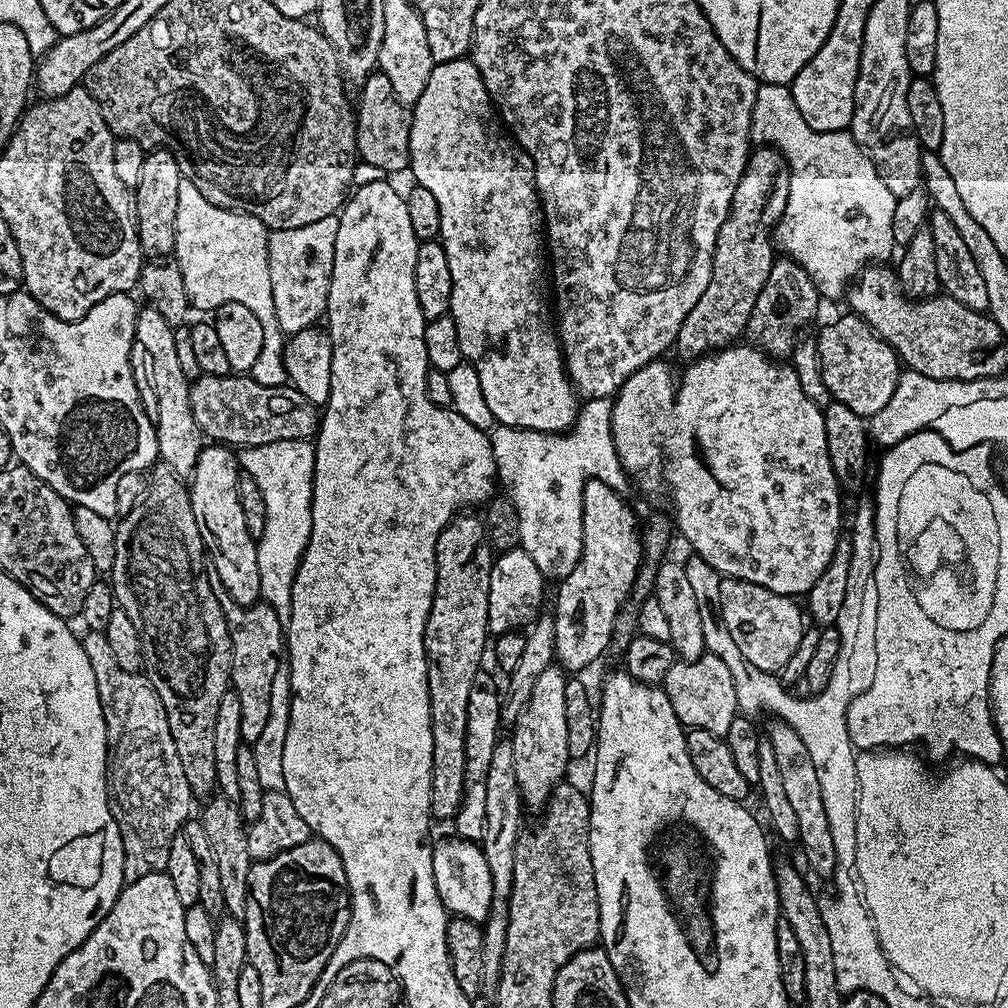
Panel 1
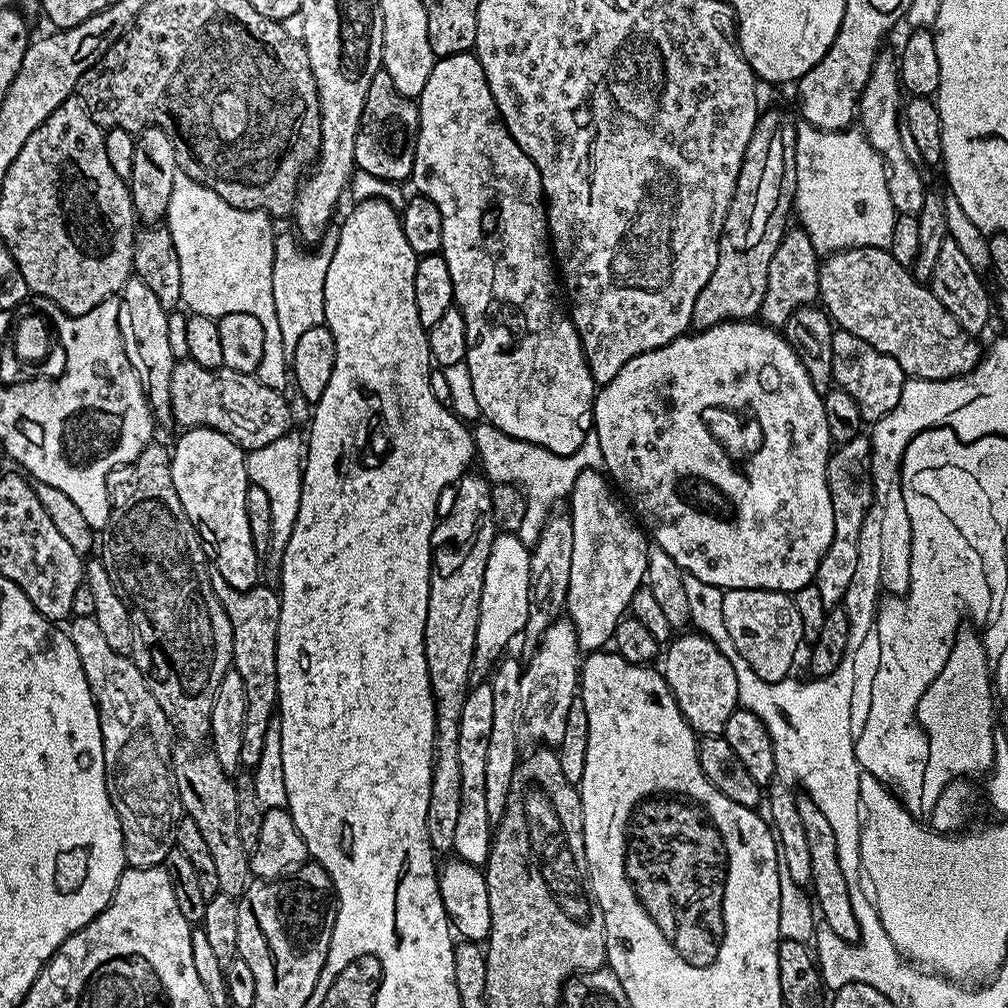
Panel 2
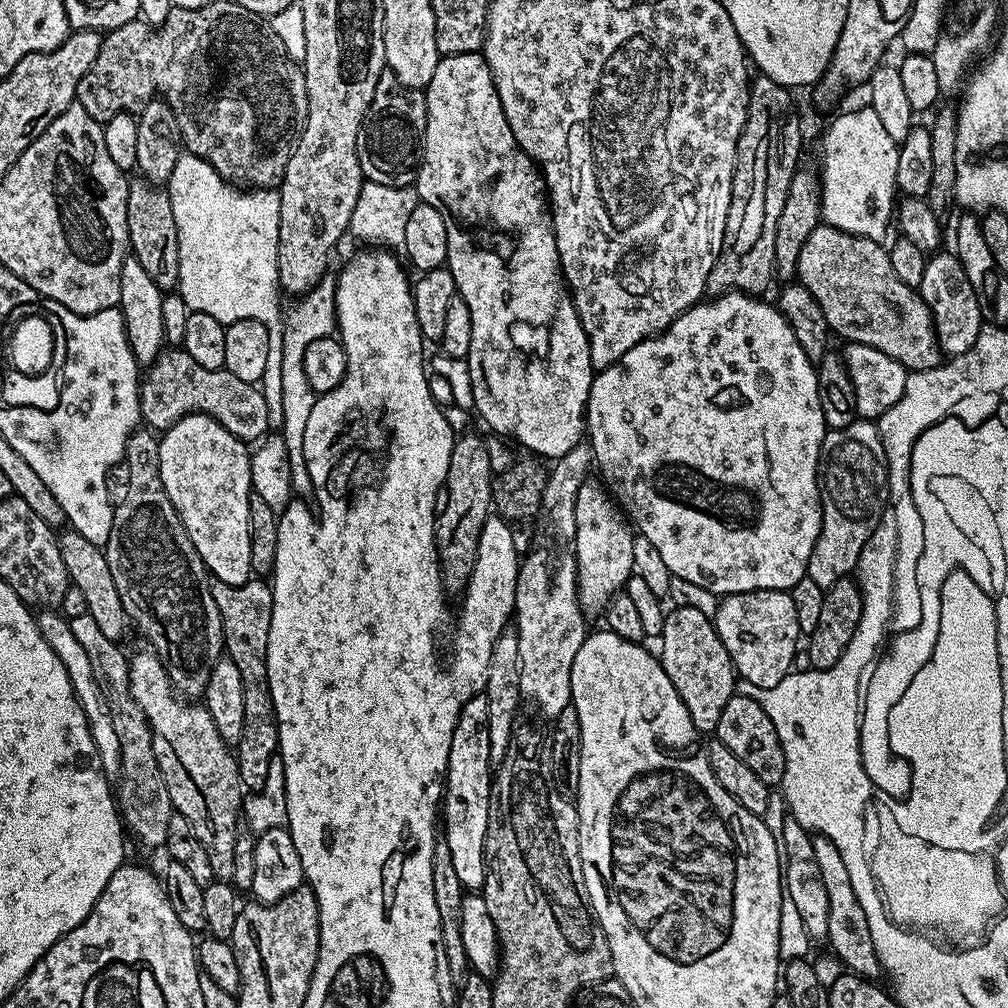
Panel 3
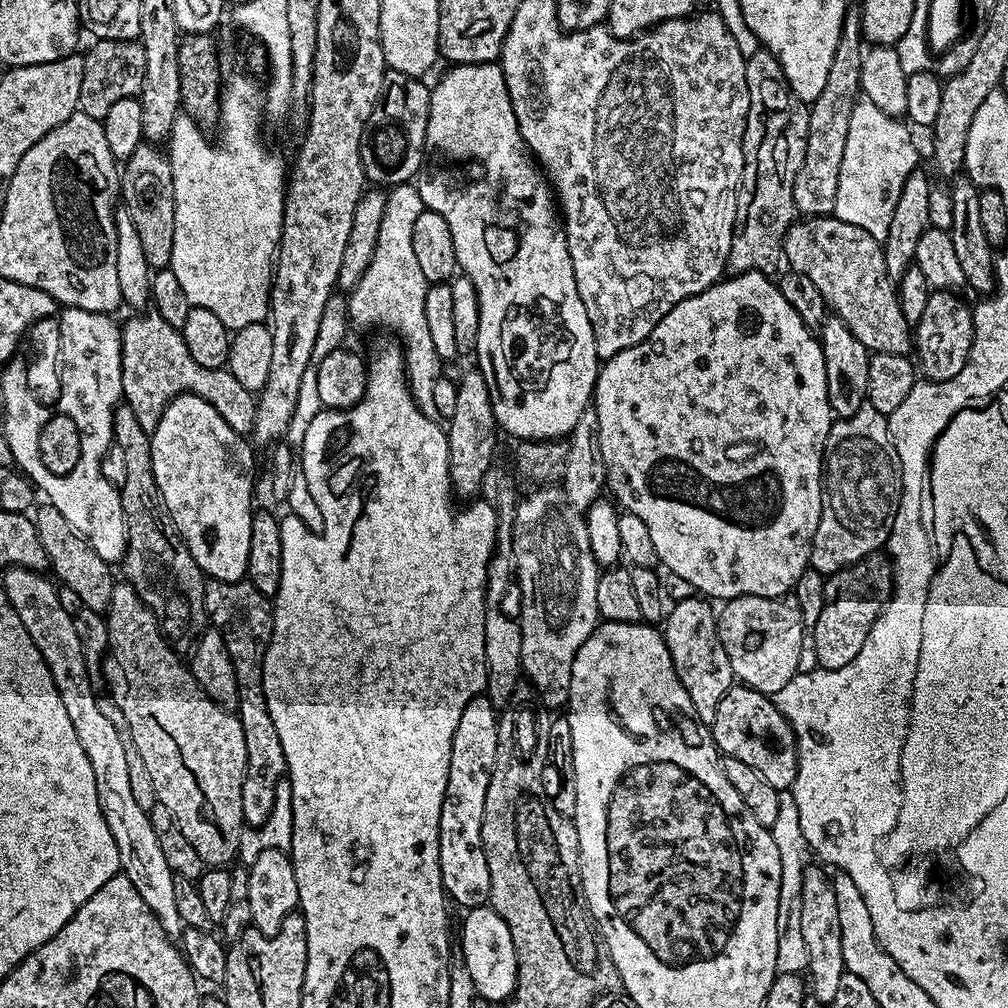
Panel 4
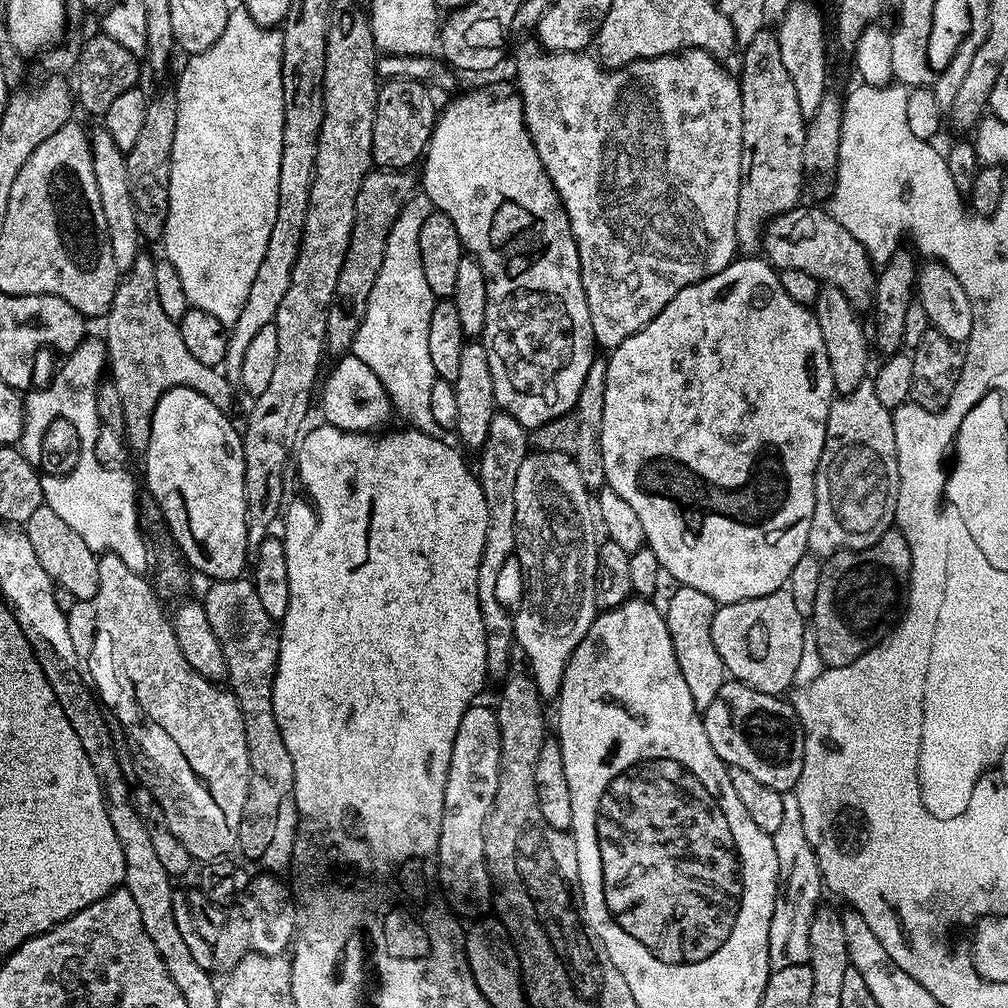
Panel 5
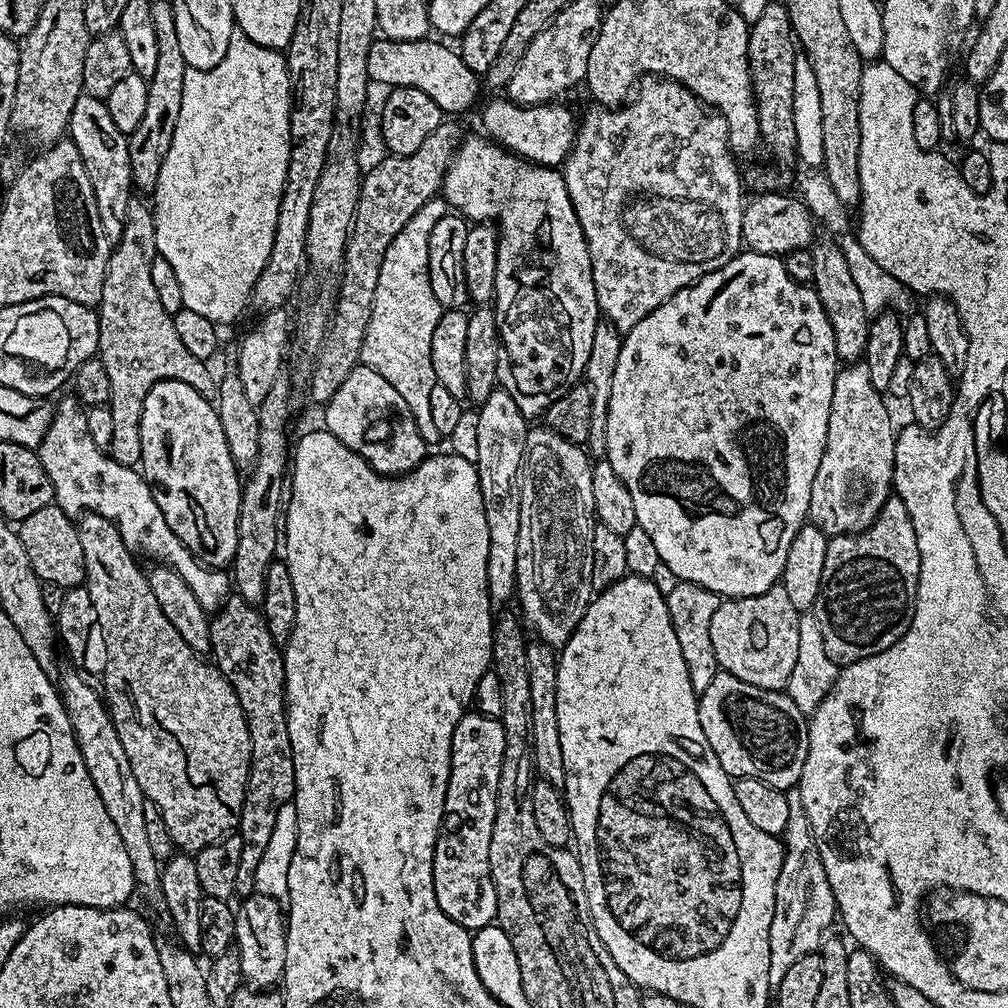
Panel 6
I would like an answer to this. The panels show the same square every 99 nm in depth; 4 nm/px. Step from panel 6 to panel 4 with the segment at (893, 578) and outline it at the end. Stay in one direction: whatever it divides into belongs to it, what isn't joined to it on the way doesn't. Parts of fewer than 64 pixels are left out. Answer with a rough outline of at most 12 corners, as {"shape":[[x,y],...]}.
{"shape":[[891,559],[825,579],[819,667],[854,662],[892,596]]}

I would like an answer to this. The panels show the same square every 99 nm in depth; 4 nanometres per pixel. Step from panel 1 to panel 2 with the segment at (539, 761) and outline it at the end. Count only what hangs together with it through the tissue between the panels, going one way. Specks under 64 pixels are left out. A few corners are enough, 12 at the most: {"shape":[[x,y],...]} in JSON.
{"shape":[[555,620],[522,674],[522,728],[558,746],[578,699],[582,651]]}

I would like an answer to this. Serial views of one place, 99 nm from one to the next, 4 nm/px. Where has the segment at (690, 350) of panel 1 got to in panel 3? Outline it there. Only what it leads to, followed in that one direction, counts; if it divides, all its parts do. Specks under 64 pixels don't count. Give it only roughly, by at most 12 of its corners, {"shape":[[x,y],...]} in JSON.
{"shape":[[760,74],[709,297],[764,294],[800,156],[793,93]]}

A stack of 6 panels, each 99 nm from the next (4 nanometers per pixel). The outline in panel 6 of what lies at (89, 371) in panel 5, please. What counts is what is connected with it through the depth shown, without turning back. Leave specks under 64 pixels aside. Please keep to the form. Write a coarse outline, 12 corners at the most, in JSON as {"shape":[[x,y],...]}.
{"shape":[[55,405],[38,455],[67,516],[110,518],[133,554],[173,568],[202,610],[229,573],[170,530],[152,485],[94,446],[86,411]]}

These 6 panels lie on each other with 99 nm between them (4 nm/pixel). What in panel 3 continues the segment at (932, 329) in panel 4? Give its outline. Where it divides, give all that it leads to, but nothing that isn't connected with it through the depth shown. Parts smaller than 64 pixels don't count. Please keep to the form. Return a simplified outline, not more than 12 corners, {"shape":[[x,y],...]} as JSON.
{"shape":[[951,252],[928,256],[921,298],[945,357],[966,354],[985,323]]}

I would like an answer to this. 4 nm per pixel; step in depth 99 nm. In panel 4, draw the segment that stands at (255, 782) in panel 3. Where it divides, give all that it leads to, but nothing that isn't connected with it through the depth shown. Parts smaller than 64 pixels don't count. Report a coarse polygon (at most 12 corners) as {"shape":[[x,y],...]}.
{"shape":[[209,579],[204,609],[238,678],[242,814],[260,828],[288,767],[264,693],[272,608],[247,579]]}

